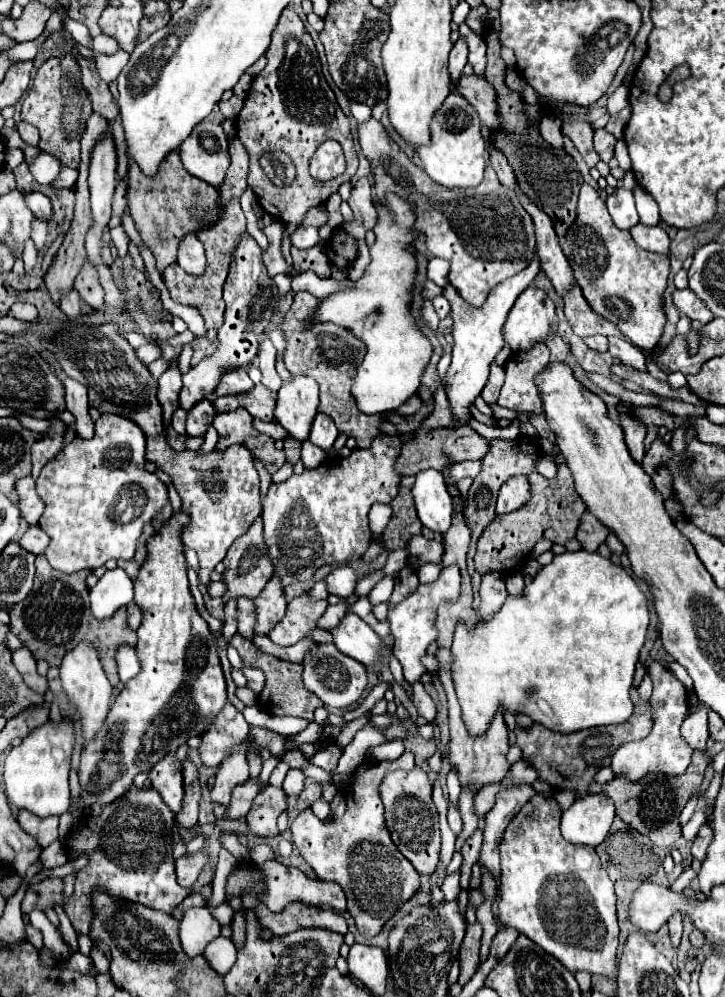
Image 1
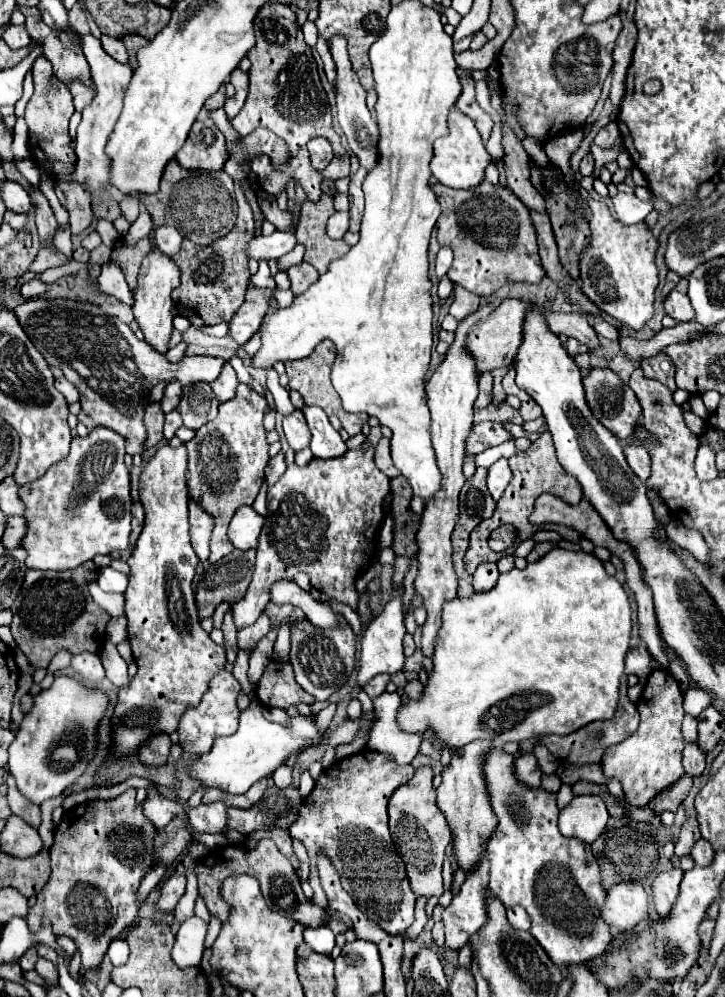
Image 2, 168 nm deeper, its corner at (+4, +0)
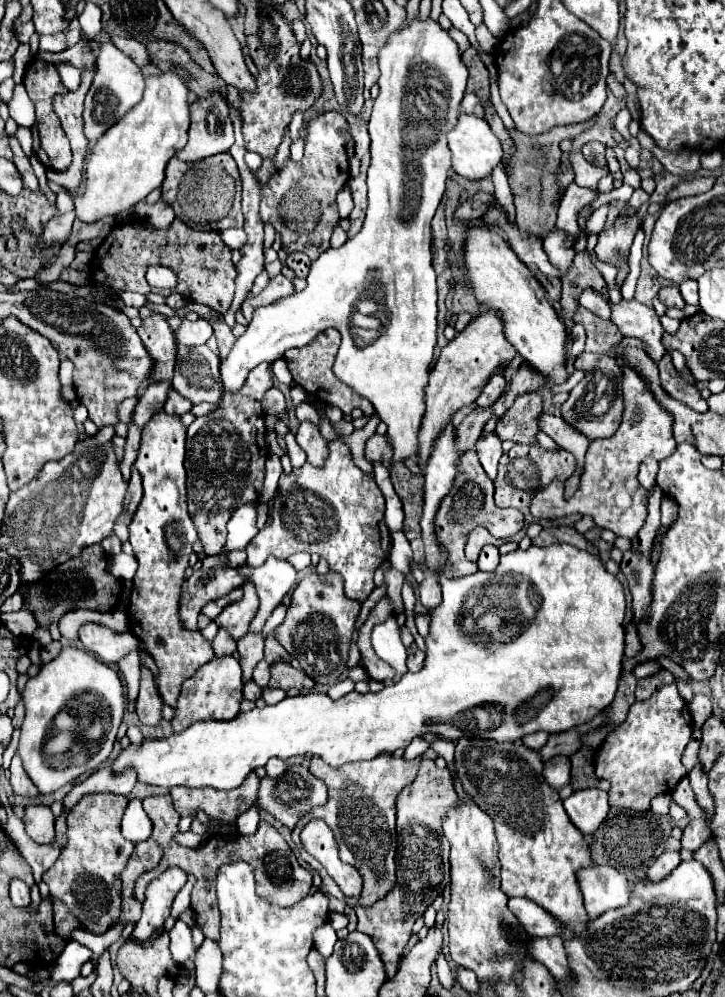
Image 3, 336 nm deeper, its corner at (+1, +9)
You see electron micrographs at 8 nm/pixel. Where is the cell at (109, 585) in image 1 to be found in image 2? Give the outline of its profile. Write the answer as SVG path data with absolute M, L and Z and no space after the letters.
M111 566L103 568L99 572L97 582L99 582L101 590L105 590L105 592L125 592L127 590L127 574L117 572Z

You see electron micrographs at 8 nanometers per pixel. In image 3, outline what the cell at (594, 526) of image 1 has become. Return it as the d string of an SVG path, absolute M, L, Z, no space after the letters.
M622 363L622 397L624 415L618 431L608 439L596 439L590 443L586 453L586 471L580 481L580 489L572 497L564 497L564 483L552 481L546 489L534 495L530 511L536 519L558 519L564 515L580 513L594 517L596 525L614 531L620 537L636 539L636 533L646 521L648 491L640 487L636 475L638 465L646 457L664 459L676 451L676 441L672 435L672 415L662 409L662 403L654 399L646 379Z

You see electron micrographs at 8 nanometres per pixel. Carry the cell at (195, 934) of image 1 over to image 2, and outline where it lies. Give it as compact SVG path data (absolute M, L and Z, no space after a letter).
M191 916L181 924L173 952L171 952L171 958L179 968L199 966L203 950L205 950L207 928L209 924L201 920L199 916Z

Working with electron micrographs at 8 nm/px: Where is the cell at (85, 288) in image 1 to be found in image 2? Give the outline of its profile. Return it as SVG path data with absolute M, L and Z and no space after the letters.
M69 226L67 228L61 228L57 230L55 234L55 246L59 252L63 252L65 256L73 258L73 246L71 246L71 232L69 232Z

